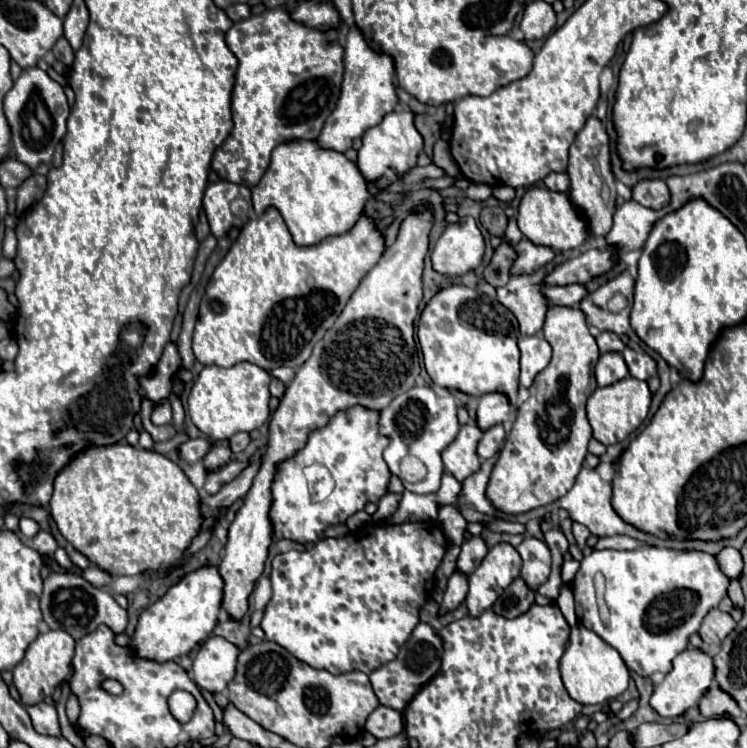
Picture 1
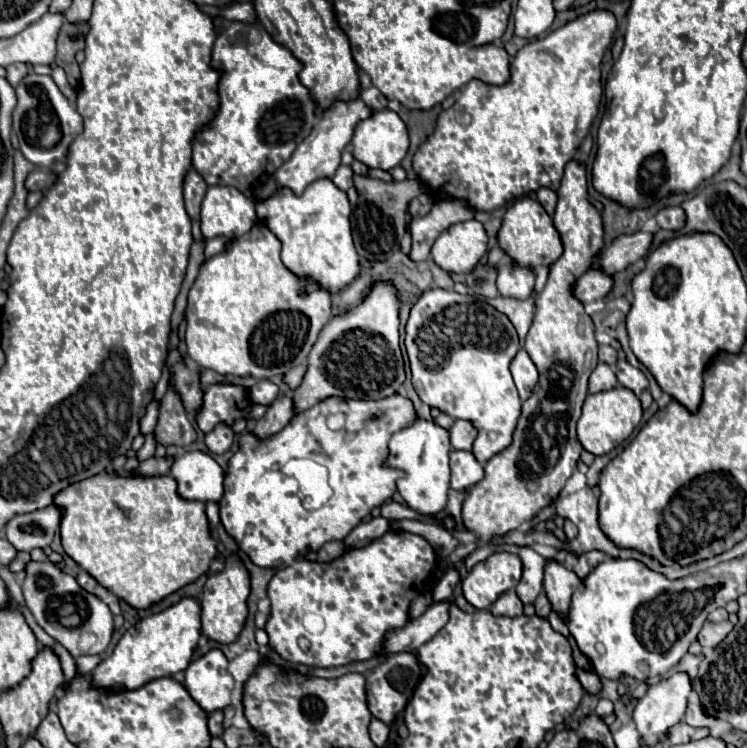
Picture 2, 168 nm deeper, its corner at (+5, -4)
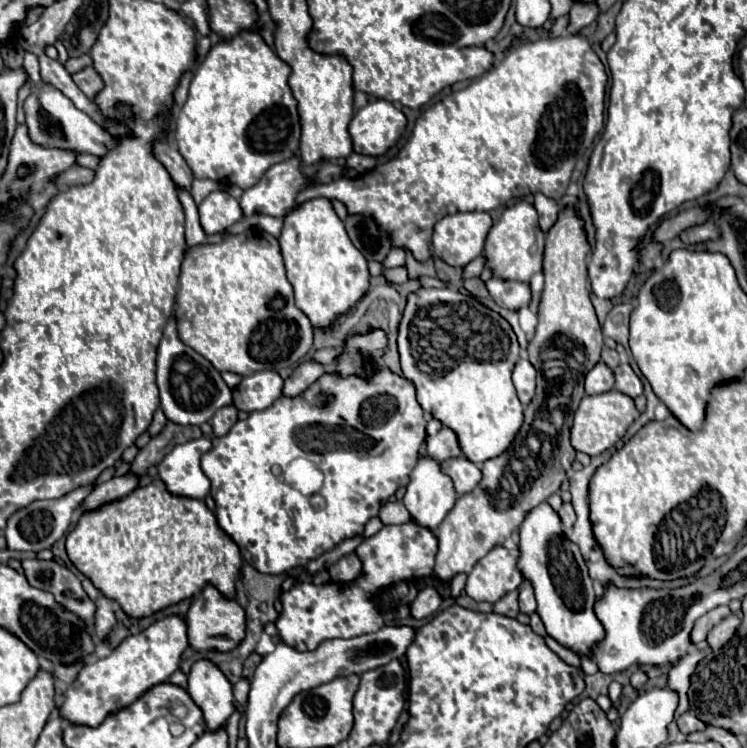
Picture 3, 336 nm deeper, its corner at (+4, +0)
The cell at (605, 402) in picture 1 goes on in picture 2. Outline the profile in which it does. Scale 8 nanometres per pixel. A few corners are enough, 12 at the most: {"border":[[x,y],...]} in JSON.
{"border":[[635,392],[587,394],[577,436],[603,456],[639,426]]}

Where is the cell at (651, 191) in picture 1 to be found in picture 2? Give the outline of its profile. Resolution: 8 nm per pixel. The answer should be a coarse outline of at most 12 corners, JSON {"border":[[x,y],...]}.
{"border":[[665,206],[655,220],[665,230],[679,230],[685,214],[679,206]]}

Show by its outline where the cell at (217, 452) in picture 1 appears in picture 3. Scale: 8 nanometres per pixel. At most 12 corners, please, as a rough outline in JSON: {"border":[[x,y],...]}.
{"border":[[236,406],[220,408],[212,418],[216,436],[224,436],[238,420]]}

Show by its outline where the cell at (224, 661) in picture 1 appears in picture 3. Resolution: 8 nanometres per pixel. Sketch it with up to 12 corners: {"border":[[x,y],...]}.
{"border":[[208,660],[188,674],[188,694],[210,732],[234,714],[232,684]]}

